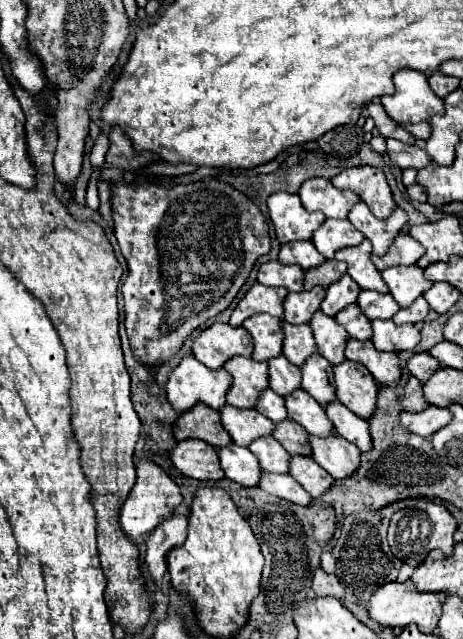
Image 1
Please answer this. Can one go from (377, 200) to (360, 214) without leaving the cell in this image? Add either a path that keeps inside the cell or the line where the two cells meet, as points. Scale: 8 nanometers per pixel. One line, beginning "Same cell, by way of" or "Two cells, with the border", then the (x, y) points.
Two cells, with the border (361, 201), (364, 201), (368, 205), (368, 208), (370, 208), (374, 216), (377, 216), (381, 219), (387, 218), (392, 213), (392, 210), (396, 207)

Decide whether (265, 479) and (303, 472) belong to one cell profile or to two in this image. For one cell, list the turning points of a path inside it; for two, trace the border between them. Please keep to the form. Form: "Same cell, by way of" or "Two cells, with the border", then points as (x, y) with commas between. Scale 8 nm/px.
Two cells, with the border (289, 473), (302, 485), (302, 488), (304, 488), (304, 490), (306, 490), (306, 492), (308, 492), (308, 494), (310, 494), (311, 497)

